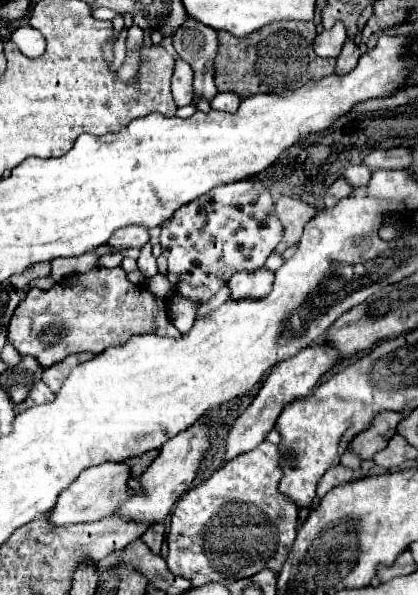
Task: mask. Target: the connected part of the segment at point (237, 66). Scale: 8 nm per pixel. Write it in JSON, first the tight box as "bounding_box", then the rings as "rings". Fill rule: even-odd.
{"bounding_box":[214,21,336,99],"rings":[[[280,21],[280,23],[270,23],[262,27],[260,31],[254,31],[252,35],[246,37],[234,37],[226,31],[218,31],[220,39],[220,51],[216,53],[214,59],[214,79],[218,91],[228,91],[240,95],[240,99],[246,99],[250,95],[258,93],[284,93],[298,89],[310,81],[320,81],[326,75],[332,75],[336,59],[322,59],[314,53],[314,39],[316,39],[316,23],[314,21]]]}

